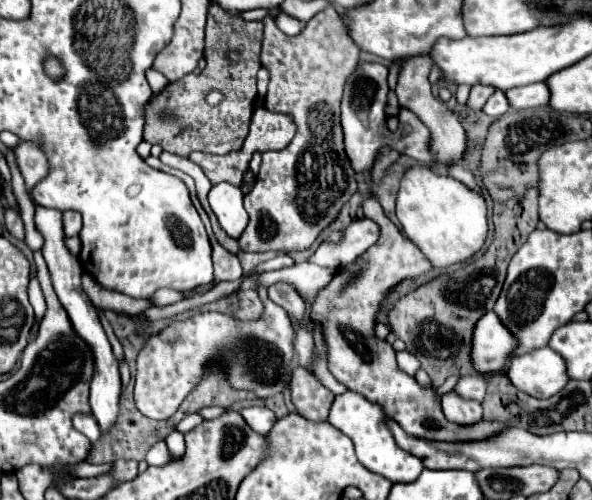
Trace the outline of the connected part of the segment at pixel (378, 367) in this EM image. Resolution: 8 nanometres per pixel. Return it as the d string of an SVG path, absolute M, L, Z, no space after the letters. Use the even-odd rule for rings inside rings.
M370 192L370 196L362 204L364 214L378 222L380 226L380 240L366 250L366 254L360 256L354 264L340 270L328 288L324 288L312 308L312 318L322 322L326 344L328 344L328 370L336 380L340 380L348 390L362 394L370 402L376 402L388 412L388 416L402 426L412 436L424 438L424 440L438 440L438 442L472 442L472 440L486 440L496 436L506 428L506 424L498 420L486 420L460 426L450 422L440 404L440 396L436 388L430 390L420 386L414 376L402 372L396 364L394 352L390 350L390 344L384 340L378 340L374 336L374 320L378 306L384 298L384 294L390 290L390 286L398 284L404 278L420 276L422 272L430 270L430 260L408 240L382 212L380 202ZM354 268L362 268L362 276L358 276L358 284L354 288L346 288L342 296L338 296L338 284L342 284L342 276L346 272L354 272Z

